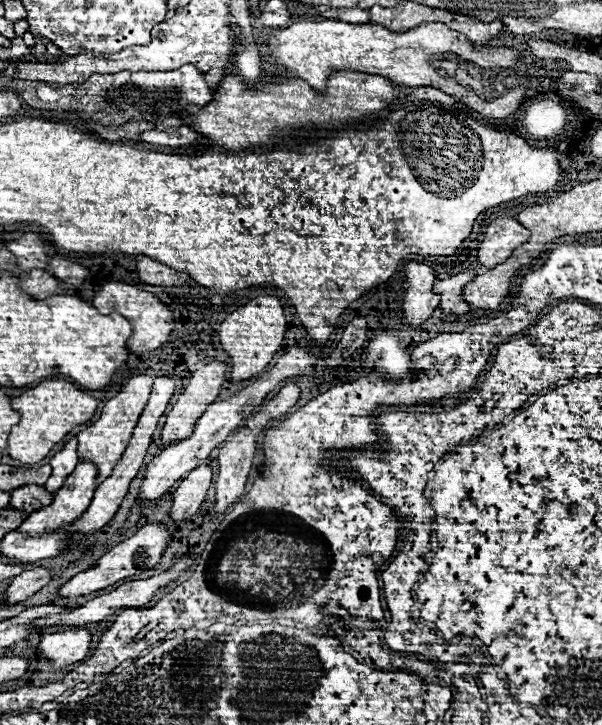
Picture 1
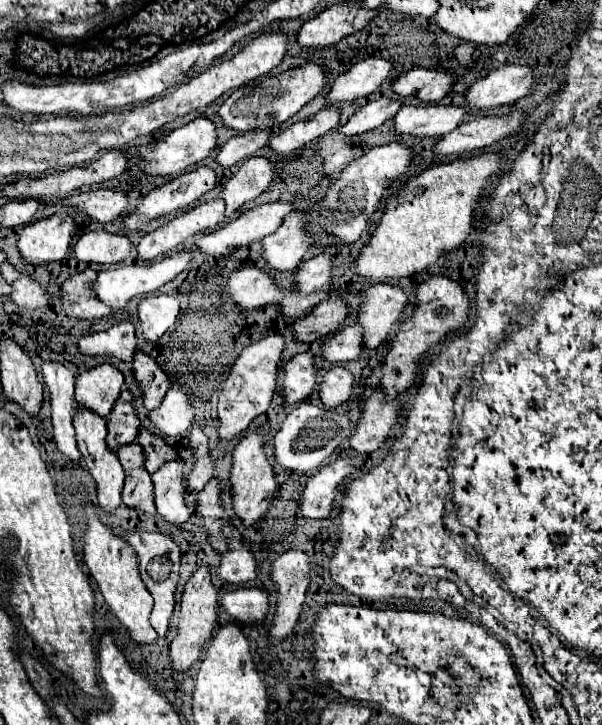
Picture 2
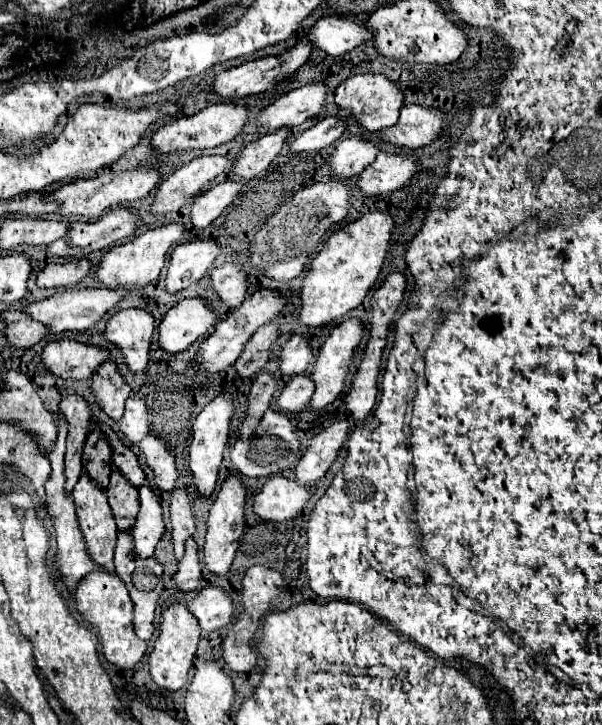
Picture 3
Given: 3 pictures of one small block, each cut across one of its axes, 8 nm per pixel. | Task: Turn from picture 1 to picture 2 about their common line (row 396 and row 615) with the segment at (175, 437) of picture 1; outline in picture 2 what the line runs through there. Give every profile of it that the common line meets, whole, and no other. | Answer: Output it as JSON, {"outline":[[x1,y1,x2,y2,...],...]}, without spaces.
{"outline":[[206,566,198,568,192,578,186,582,182,600,180,600,180,616,178,616,178,634,170,642,170,668,174,672,186,672,190,666,200,658,200,650,204,648,206,640,212,636,216,618,218,618,218,590,210,582,210,574]]}

